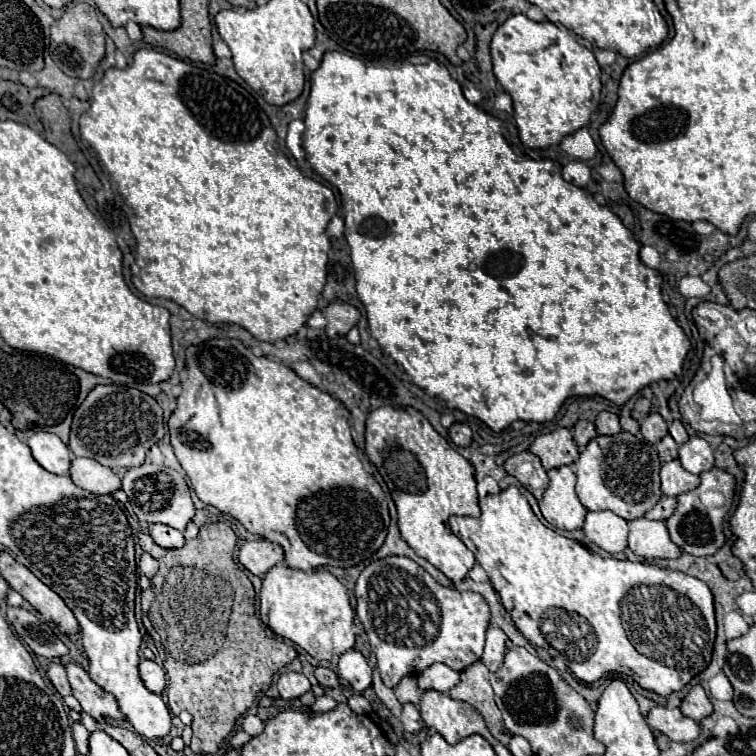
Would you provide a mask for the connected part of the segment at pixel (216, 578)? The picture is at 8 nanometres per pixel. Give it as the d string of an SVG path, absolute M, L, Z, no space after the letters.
M224 522L202 526L200 534L178 550L160 548L148 532L138 534L140 546L160 562L152 588L142 594L142 622L168 674L168 708L174 714L188 710L194 716L190 748L196 754L216 752L260 690L264 692L272 676L296 658L292 646L268 636L258 622L252 582L232 560L236 540Z

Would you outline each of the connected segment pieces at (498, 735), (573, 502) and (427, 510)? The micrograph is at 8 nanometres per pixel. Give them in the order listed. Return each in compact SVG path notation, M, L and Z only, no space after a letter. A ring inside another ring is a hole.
M474 662L468 668L460 672L460 684L456 684L450 692L450 698L454 700L466 700L478 708L478 712L484 716L488 730L496 740L500 740L504 746L510 742L510 732L506 730L500 710L494 702L494 692L490 686L490 672L482 662Z
M568 466L548 470L550 484L540 500L540 512L552 526L560 530L578 530L584 524L586 508L580 504L574 484L576 474Z
M376 408L368 414L366 420L366 454L370 462L380 470L386 486L390 488L392 500L398 508L398 528L404 538L404 542L424 560L428 560L432 566L436 566L440 572L444 572L452 582L460 582L468 576L472 566L476 564L474 554L464 546L460 538L452 534L448 528L450 516L478 516L478 494L476 494L476 480L474 480L474 468L472 464L460 456L432 426L430 422L416 410L408 414L404 408Z

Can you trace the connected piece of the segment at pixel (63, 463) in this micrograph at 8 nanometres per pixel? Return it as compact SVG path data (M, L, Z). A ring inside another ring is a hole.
M36 430L28 440L28 446L32 450L34 460L54 474L68 474L70 462L74 460L74 454L70 448L56 436L44 430Z

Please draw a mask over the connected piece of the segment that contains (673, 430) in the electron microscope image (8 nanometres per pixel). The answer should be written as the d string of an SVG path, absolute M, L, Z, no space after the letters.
M674 420L670 422L670 436L678 442L678 444L684 444L688 440L688 432L684 428L684 424L680 420Z

